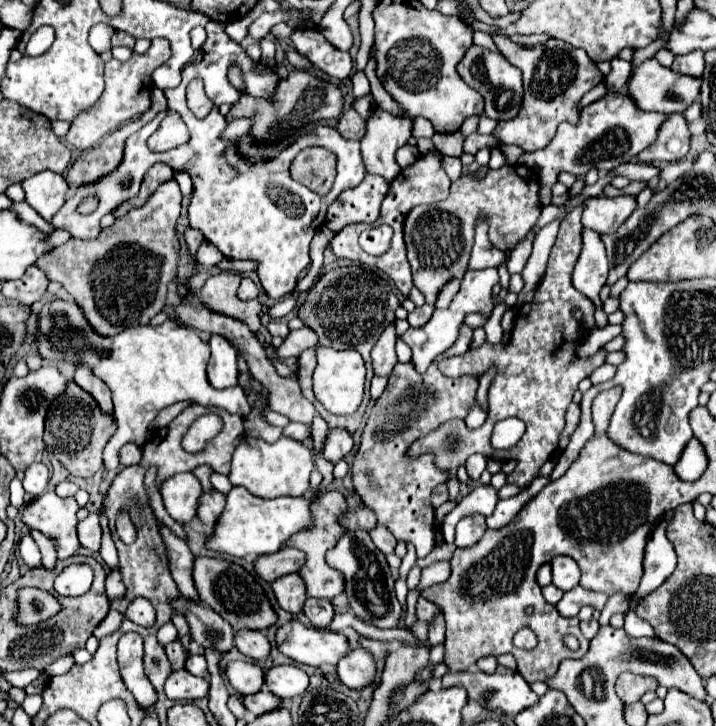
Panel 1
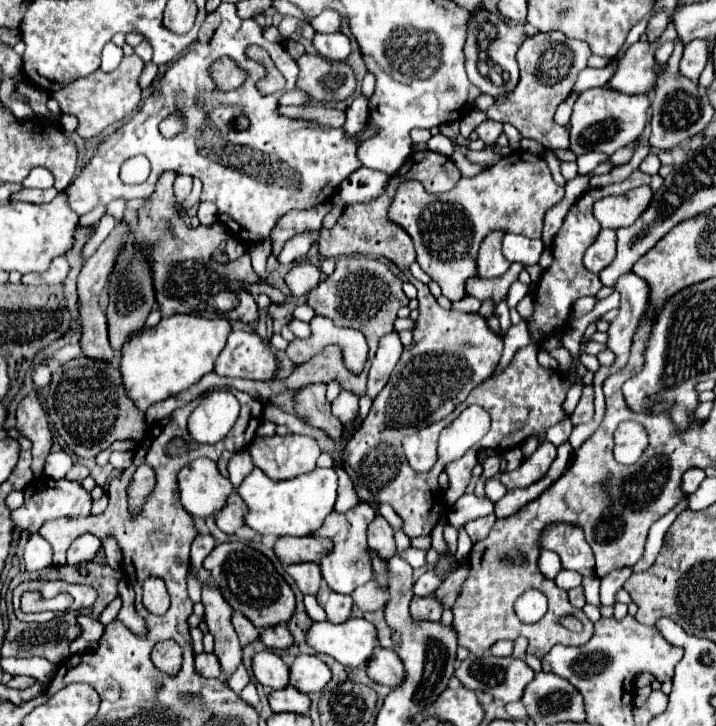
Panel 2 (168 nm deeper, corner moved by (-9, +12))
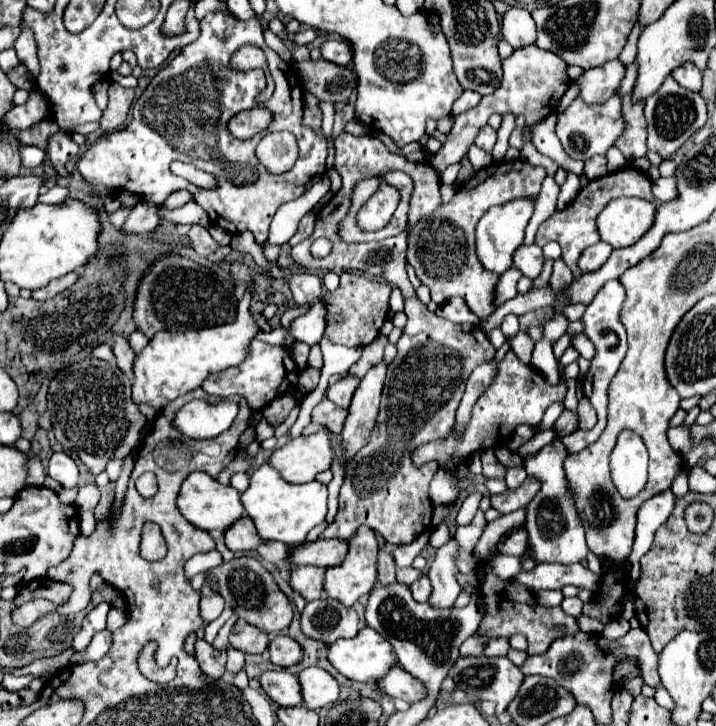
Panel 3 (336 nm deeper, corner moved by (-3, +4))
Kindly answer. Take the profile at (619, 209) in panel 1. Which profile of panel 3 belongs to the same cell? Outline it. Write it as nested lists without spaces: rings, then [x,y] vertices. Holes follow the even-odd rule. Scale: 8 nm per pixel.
[[[617,198],[597,218],[597,230],[603,242],[613,248],[635,244],[653,224],[655,204],[641,198]]]

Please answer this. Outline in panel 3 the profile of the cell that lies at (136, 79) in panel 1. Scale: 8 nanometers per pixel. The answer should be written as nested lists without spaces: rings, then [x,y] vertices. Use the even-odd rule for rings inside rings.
[[[111,82],[109,84],[109,104],[103,110],[99,128],[95,132],[87,134],[87,144],[95,144],[95,140],[101,138],[105,132],[111,132],[111,130],[117,130],[119,126],[123,126],[133,98],[135,98],[135,92],[131,88],[123,88],[121,84]]]

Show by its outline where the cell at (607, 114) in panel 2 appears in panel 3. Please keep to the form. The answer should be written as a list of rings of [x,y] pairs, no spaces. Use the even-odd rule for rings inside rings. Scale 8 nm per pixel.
[[[613,96],[603,104],[585,104],[581,98],[575,98],[573,104],[557,118],[557,136],[565,148],[565,152],[573,160],[589,160],[595,154],[607,154],[611,146],[615,146],[617,138],[625,132],[625,120],[621,114],[621,98]]]

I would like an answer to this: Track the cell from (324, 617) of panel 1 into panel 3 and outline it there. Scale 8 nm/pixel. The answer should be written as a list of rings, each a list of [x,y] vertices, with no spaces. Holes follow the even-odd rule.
[[[323,596],[319,600],[307,602],[301,614],[301,628],[305,636],[333,644],[339,638],[353,638],[359,632],[359,618],[353,608]]]

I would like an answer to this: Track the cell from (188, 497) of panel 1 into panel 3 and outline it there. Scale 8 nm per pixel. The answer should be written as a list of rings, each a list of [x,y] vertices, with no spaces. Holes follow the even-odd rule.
[[[193,472],[185,478],[181,490],[179,490],[179,498],[177,498],[179,510],[181,514],[197,528],[207,530],[211,537],[217,541],[224,538],[225,531],[235,520],[239,520],[245,510],[243,504],[239,500],[239,492],[231,486],[223,486],[219,484],[215,478],[211,478],[205,472]],[[224,530],[224,531],[223,531]]]

